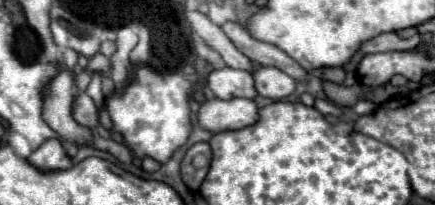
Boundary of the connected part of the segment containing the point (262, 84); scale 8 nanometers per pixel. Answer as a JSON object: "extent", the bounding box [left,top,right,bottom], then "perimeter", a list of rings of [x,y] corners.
{"extent":[253,66,295,100],"perimeter":[[[259,66],[253,72],[253,78],[257,92],[271,100],[281,100],[295,90],[295,80],[275,66]]]}

